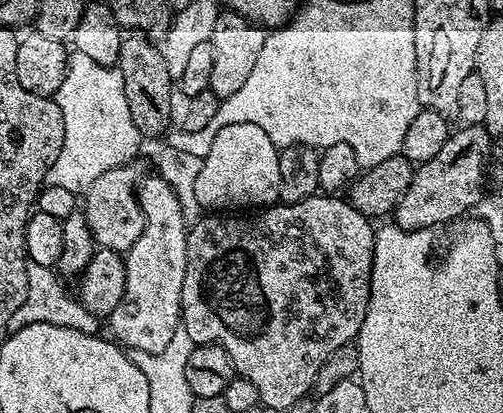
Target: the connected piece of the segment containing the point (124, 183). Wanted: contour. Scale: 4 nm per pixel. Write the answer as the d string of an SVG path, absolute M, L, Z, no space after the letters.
M134 162L124 163L123 166L115 166L109 172L104 172L94 180L94 184L85 193L84 213L87 216L87 223L90 224L91 234L100 248L125 254L144 231L144 214L141 212L136 191L136 176L140 170L136 165Z

